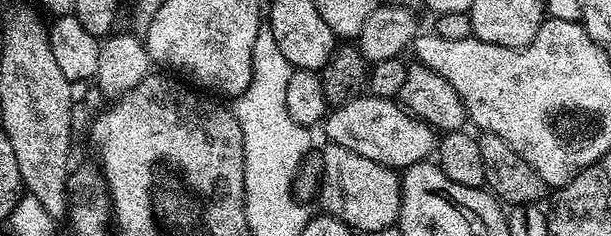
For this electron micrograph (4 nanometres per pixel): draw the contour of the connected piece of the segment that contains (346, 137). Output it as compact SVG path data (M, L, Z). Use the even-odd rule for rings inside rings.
M362 94L343 106L333 108L323 121L323 129L329 137L328 143L338 144L347 150L355 150L355 154L363 154L363 158L371 158L371 162L379 162L384 168L404 170L412 164L428 161L434 155L439 143L439 136L430 124L406 112L397 100L384 100L378 96Z

